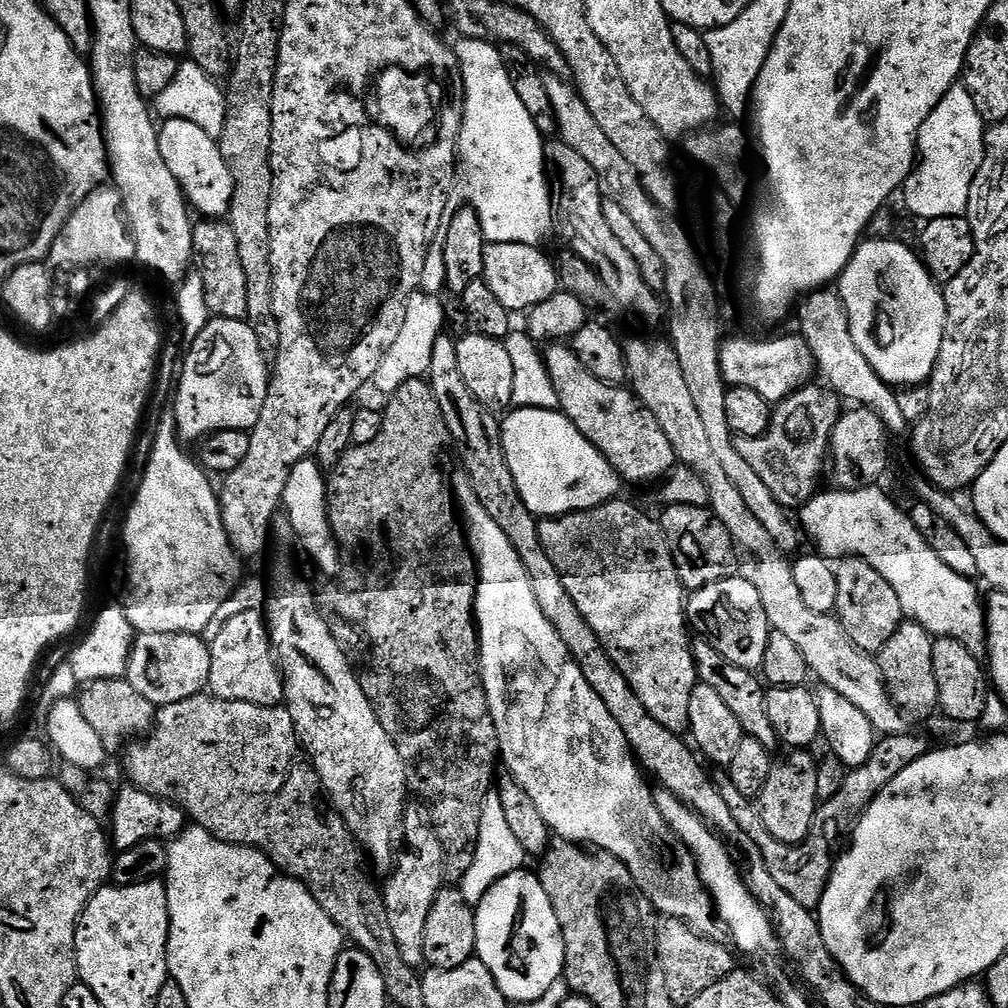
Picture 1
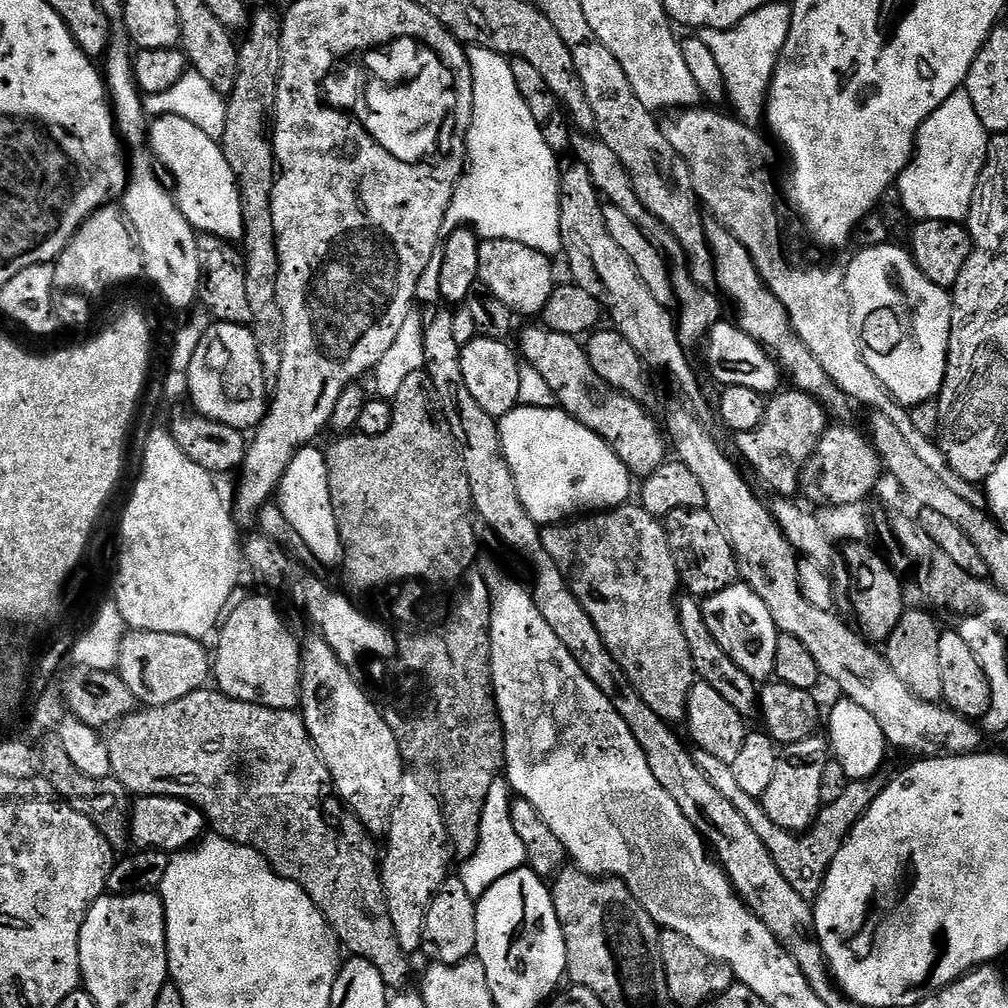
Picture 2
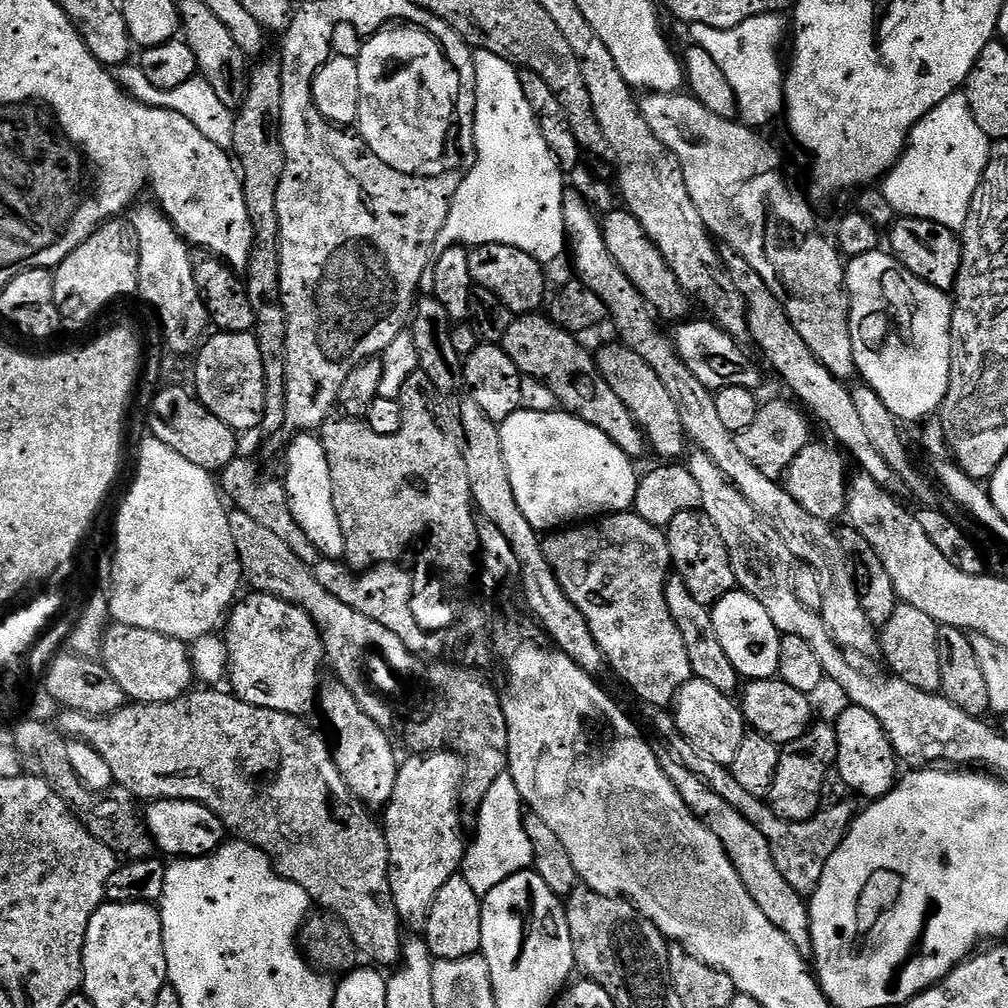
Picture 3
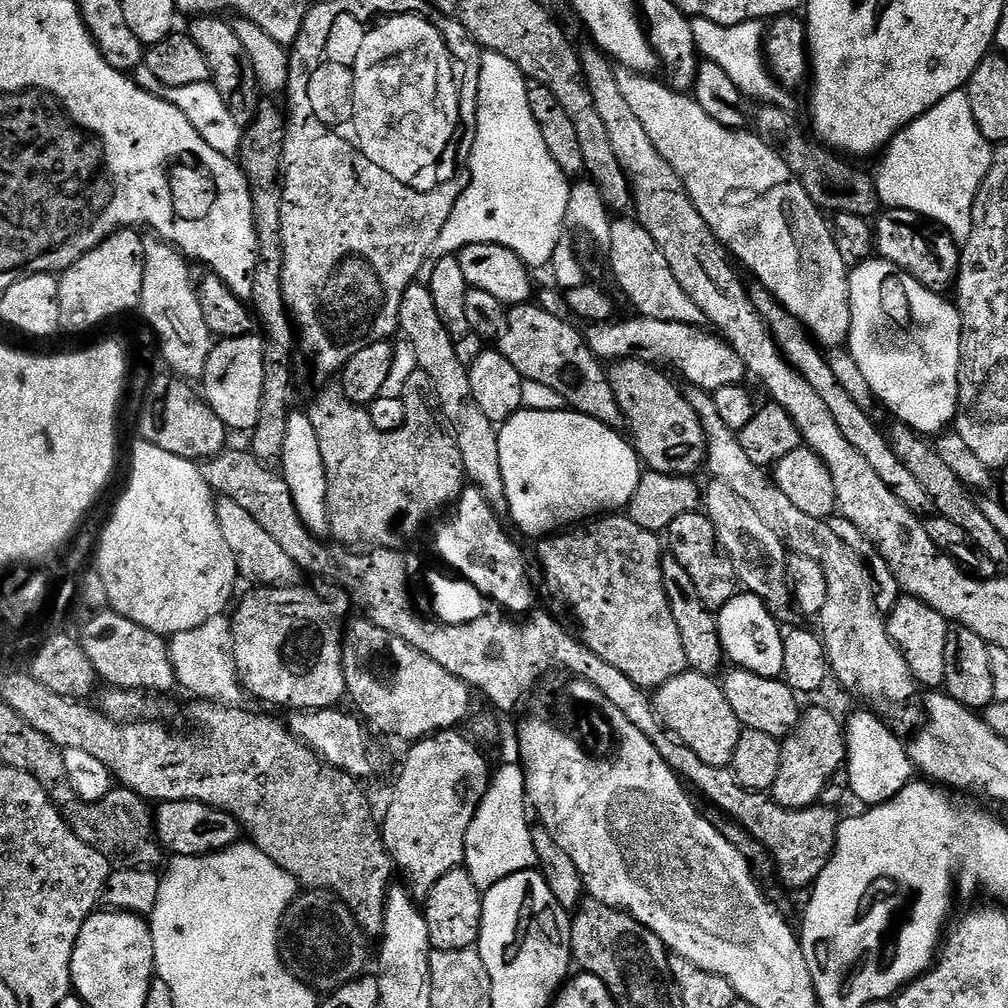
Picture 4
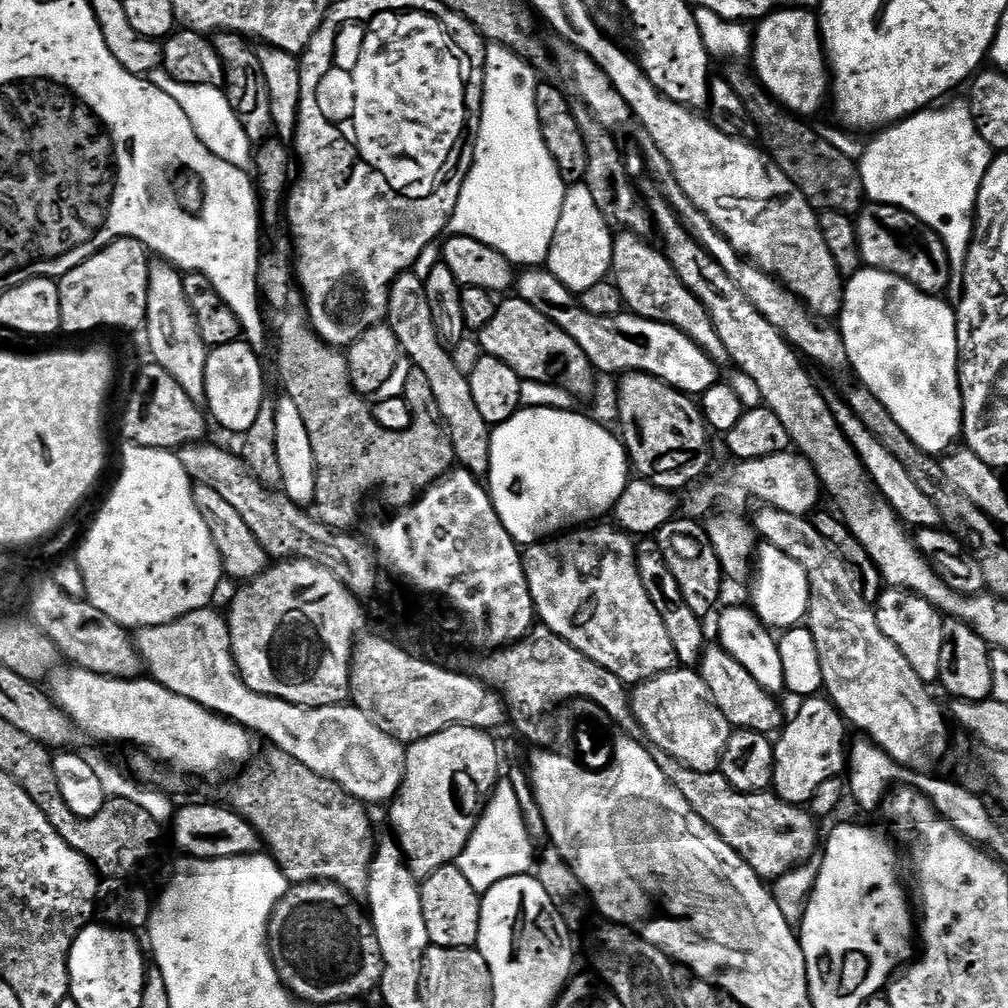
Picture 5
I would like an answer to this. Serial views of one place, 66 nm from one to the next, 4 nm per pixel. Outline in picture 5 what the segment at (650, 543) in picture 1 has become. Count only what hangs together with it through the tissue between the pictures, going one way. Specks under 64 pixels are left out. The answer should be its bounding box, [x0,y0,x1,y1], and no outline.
[522,526,677,686]

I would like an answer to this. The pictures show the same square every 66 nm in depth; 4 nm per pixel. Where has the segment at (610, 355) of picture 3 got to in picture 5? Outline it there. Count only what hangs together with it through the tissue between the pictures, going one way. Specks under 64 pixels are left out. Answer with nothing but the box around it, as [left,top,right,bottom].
[616,372,710,490]

